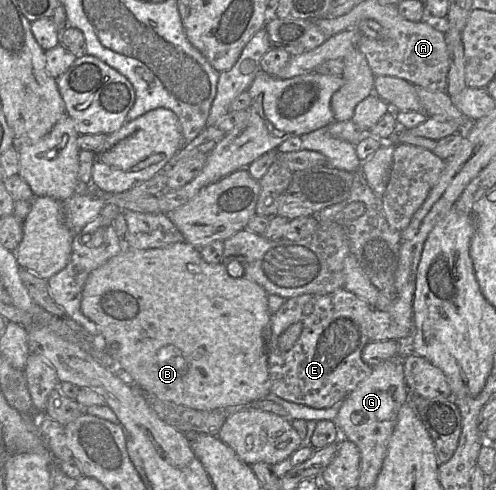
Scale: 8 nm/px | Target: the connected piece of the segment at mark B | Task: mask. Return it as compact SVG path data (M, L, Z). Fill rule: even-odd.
M177 242L156 249L126 248L89 275L83 289L81 310L93 321L109 347L117 368L136 388L162 400L196 410L265 399L270 392L268 357L271 340L269 294L248 278L234 278L221 262L206 262L200 249Z

